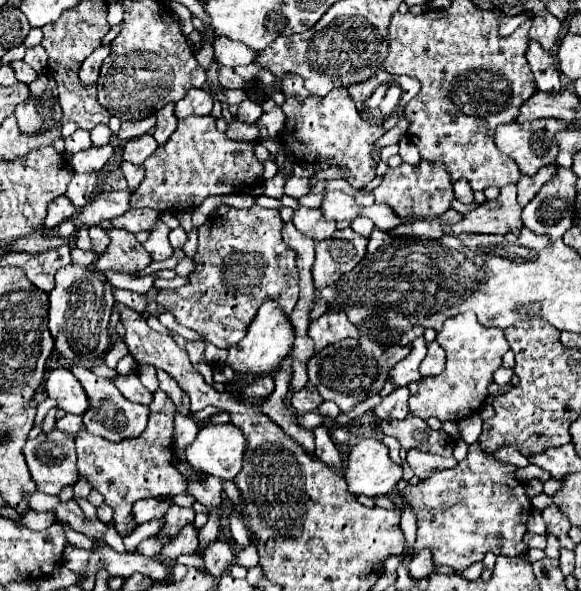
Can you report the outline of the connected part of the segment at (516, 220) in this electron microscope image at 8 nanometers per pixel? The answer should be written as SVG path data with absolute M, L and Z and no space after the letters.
M504 185L498 199L486 201L482 207L464 215L464 219L452 227L444 227L448 235L460 233L496 233L522 229L522 207L516 203L516 185Z

